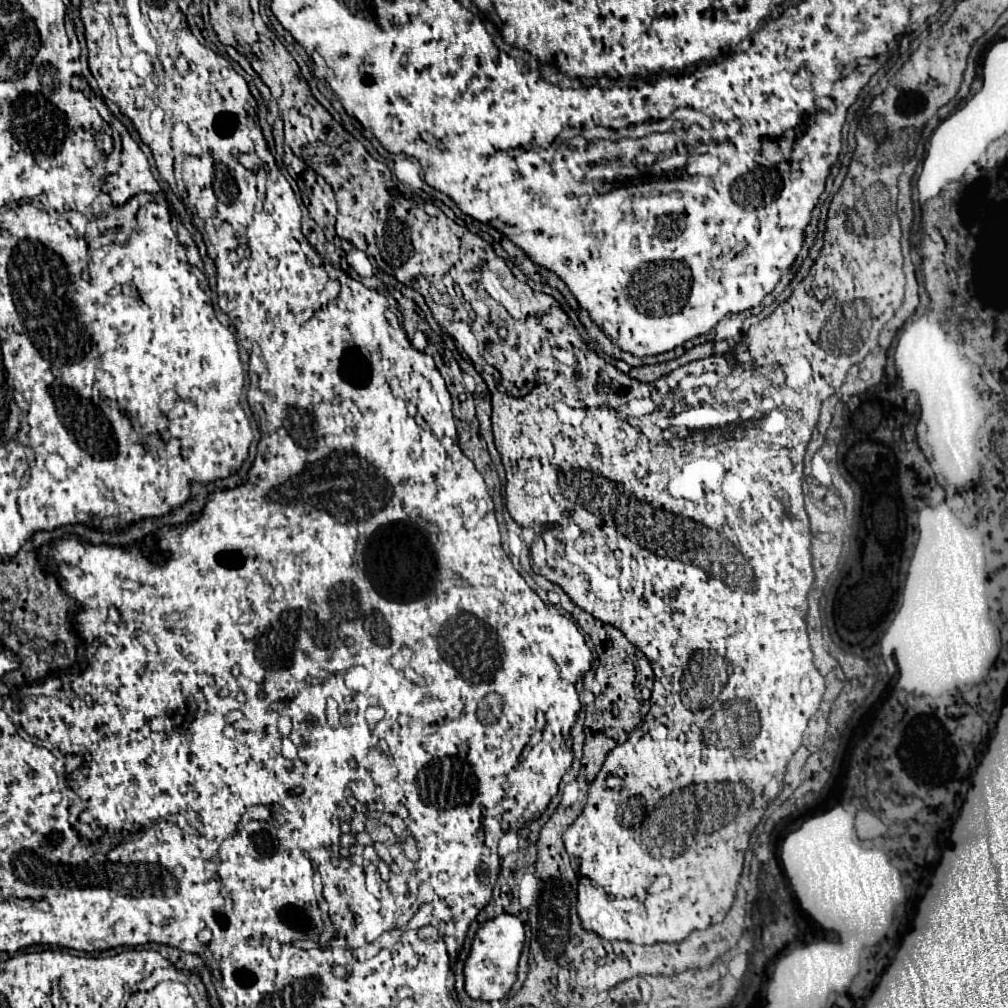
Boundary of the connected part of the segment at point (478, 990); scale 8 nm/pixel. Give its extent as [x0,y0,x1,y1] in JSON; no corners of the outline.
[463,913,525,1001]

